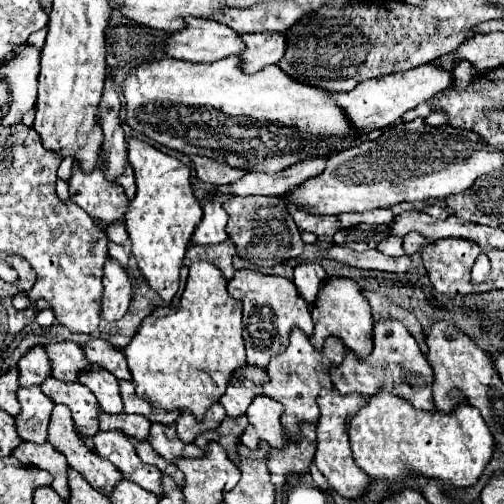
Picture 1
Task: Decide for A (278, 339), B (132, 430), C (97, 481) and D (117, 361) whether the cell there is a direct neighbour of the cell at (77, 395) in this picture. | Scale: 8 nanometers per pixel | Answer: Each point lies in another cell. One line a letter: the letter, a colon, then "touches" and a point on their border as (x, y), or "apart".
A: apart
B: touches (97, 421)
C: touches (71, 415)
D: apart

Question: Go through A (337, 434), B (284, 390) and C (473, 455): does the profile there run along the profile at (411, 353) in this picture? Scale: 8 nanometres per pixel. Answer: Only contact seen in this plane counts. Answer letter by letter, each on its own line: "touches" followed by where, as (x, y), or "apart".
A: touches (349, 392)
B: touches (335, 364)
C: touches (402, 398)

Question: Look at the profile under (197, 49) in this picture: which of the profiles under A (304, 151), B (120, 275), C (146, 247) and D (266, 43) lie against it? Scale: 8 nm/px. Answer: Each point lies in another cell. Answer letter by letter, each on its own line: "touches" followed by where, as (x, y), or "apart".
A: touches (200, 62)
B: apart
C: apart
D: touches (244, 44)

